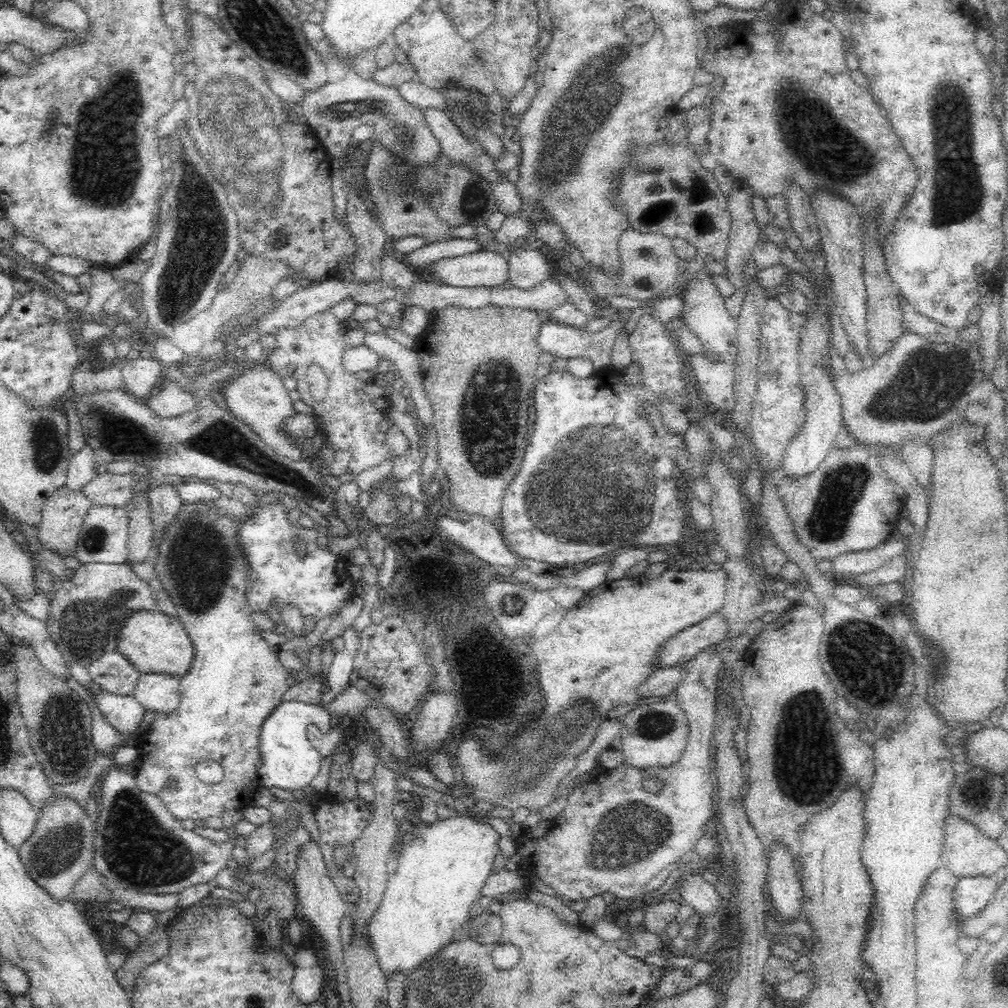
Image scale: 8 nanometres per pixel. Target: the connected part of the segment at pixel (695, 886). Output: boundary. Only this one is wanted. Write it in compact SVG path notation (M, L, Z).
M691 875L687 878L682 878L679 880L682 882L682 886L680 886L680 896L683 900L683 903L689 904L694 908L695 912L699 912L703 917L708 916L708 914L712 914L718 906L720 906L720 895L718 895L718 891L716 891L715 886L706 882L702 876L700 875Z

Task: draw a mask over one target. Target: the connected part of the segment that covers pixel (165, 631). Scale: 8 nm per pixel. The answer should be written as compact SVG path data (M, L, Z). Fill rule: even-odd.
M140 610L140 612L132 612L132 614L125 619L123 627L119 630L116 649L141 673L170 674L178 677L178 680L187 673L187 670L191 667L192 661L194 660L194 647L183 624L177 618L170 618L159 611Z

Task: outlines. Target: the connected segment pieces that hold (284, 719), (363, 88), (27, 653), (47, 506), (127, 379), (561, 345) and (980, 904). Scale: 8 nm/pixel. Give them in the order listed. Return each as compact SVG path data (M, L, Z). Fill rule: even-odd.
M282 701L267 719L264 719L259 732L259 751L262 766L257 770L259 786L283 788L296 791L310 786L312 779L320 770L320 761L323 759L316 748L306 737L306 726L316 726L326 732L330 729L332 716L327 711L327 705L311 705L300 701Z
M348 69L346 76L338 82L327 82L323 87L313 91L305 91L305 95L299 103L288 103L287 116L292 122L298 122L300 125L308 126L316 130L324 127L328 131L328 136L324 139L326 152L333 158L340 154L344 147L351 142L351 135L356 127L360 125L374 126L373 143L382 144L394 154L398 154L404 163L410 163L412 167L421 169L424 166L438 165L438 154L440 146L438 139L432 135L432 129L428 128L428 123L424 120L422 108L418 108L409 102L404 101L398 93L398 88L394 86L384 86L378 84L373 78L364 80L355 70Z
M12 638L8 660L16 671L17 701L28 727L30 746L54 784L78 782L92 768L97 753L92 744L92 711L65 680L44 667L31 646L22 647L16 641Z
M62 485L44 501L36 536L56 554L73 556L84 518L92 505L82 491Z
M136 358L125 363L122 388L137 399L151 396L161 385L165 368L154 359Z
M546 318L544 324L538 334L538 347L542 349L542 353L551 354L554 359L570 359L570 358L588 358L592 360L595 371L603 371L612 367L612 350L615 347L615 340L622 330L626 329L626 321L620 330L614 330L614 326L610 324L600 332L587 332L587 328L576 329L570 326L559 324L553 320Z
M996 876L960 877L952 893L955 912L961 921L978 914L998 888Z

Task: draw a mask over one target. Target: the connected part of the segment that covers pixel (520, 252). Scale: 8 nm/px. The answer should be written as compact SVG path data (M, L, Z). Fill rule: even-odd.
M516 247L508 256L508 276L516 288L530 290L550 279L550 259L545 251Z

